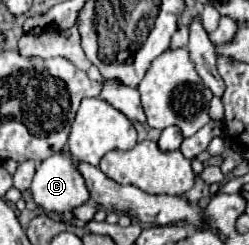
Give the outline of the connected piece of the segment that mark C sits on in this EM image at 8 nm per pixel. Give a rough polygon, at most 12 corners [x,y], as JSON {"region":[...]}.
{"region":[[65,152],[37,166],[29,190],[57,214],[89,200],[75,160]]}

